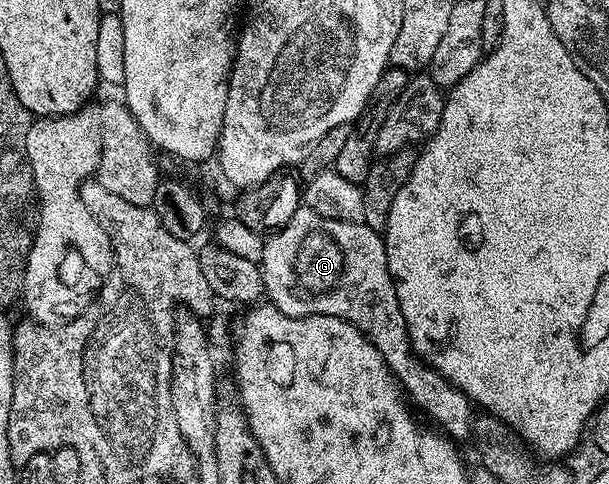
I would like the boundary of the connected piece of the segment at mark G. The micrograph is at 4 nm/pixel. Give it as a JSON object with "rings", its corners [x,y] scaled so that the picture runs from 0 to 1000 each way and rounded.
{"rings":[[[498,424],[488,434],[484,448],[471,457],[471,465],[455,471],[433,500],[435,512],[425,550],[435,583],[435,607],[447,632],[456,634],[466,651],[479,659],[496,659],[506,651],[542,651],[583,671],[626,731],[635,762],[652,783],[652,798],[658,802],[663,822],[680,843],[685,839],[701,864],[713,866],[736,905],[745,911],[772,905],[780,864],[778,835],[752,800],[742,800],[718,767],[700,754],[672,713],[668,671],[662,663],[655,614],[649,605],[649,589],[635,548],[627,479],[611,477],[598,457],[565,461],[539,452],[512,436],[506,424]]]}

